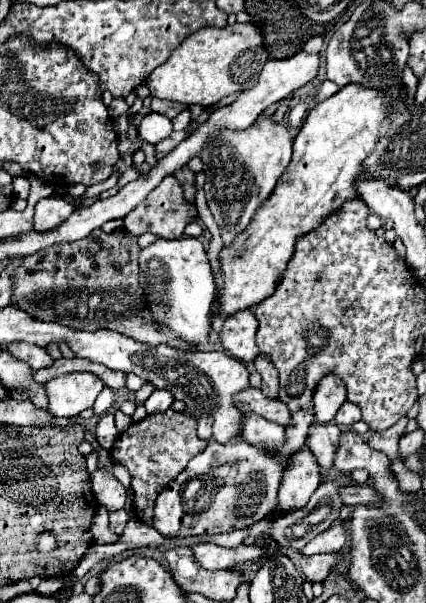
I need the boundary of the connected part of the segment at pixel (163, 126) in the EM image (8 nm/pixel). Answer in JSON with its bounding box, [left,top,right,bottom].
[139,111,173,145]

